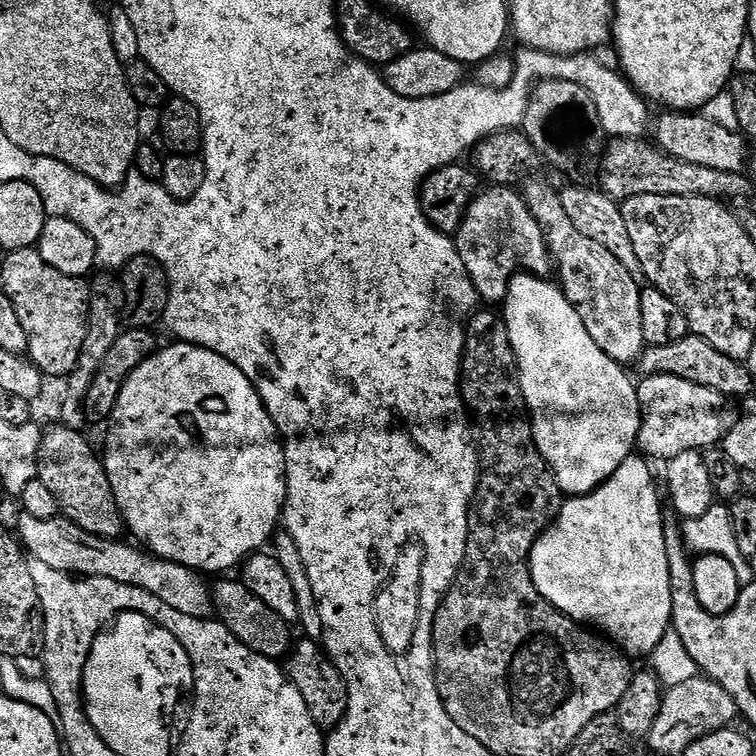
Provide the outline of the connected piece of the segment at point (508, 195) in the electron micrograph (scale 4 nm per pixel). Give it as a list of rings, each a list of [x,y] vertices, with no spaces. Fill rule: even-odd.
[[[492,186],[489,189],[489,192],[488,189],[481,191],[472,205],[468,207],[464,221],[454,234],[454,239],[458,254],[462,258],[462,266],[466,266],[466,274],[470,274],[470,282],[474,282],[477,297],[481,301],[489,300],[490,303],[496,304],[492,306],[500,306],[503,305],[508,293],[508,284],[514,275],[512,267],[515,264],[520,267],[517,269],[523,270],[525,273],[547,277],[548,271],[550,273],[553,271],[554,261],[551,254],[548,253],[548,243],[542,226],[538,226],[534,214],[530,214],[523,195],[512,186]]]

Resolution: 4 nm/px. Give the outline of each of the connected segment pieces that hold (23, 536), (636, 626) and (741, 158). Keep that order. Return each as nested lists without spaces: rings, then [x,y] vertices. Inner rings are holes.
[[[21,515],[19,519],[18,539],[25,553],[33,560],[46,562],[46,566],[51,566],[53,570],[66,572],[77,578],[110,578],[119,584],[146,590],[146,594],[154,594],[154,598],[166,602],[170,610],[190,614],[190,618],[206,620],[213,615],[211,587],[207,583],[204,585],[200,581],[201,573],[193,572],[191,568],[161,560],[143,547],[131,548],[120,540],[95,536],[82,530],[82,526],[63,518],[39,520]]]
[[[630,455],[605,484],[585,496],[565,499],[556,521],[537,538],[528,556],[532,581],[546,602],[577,624],[591,626],[632,658],[651,657],[672,623],[670,562],[666,558],[664,537],[666,513],[660,509],[651,466],[643,455]]]
[[[665,111],[654,120],[654,143],[666,154],[682,162],[694,162],[694,166],[710,166],[710,170],[743,173],[748,164],[748,144],[739,131],[726,130],[703,114]]]

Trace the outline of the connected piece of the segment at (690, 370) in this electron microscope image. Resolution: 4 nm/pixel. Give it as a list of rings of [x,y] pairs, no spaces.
[[[689,334],[682,342],[670,342],[670,346],[648,346],[638,361],[641,377],[658,374],[674,374],[674,378],[686,378],[686,382],[698,382],[698,386],[710,386],[710,390],[718,390],[729,398],[747,398],[753,395],[754,382],[750,378],[747,363],[726,358],[710,342]]]

